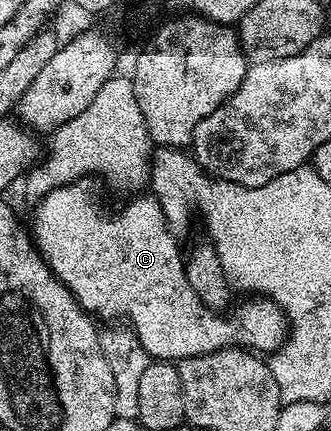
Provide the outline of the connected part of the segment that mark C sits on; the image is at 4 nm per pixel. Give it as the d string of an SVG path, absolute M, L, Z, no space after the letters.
M83 178L74 181L73 184L65 184L50 192L47 196L41 197L37 201L38 209L34 212L34 228L32 227L32 239L36 251L42 255L42 259L46 261L46 265L54 272L57 278L66 289L74 296L74 301L81 306L83 310L93 314L102 322L118 322L127 316L129 327L132 328L138 336L140 343L144 346L144 350L154 360L164 360L167 362L177 362L184 358L192 358L200 354L212 354L221 348L245 348L255 354L273 354L282 347L288 335L288 321L285 314L280 310L278 304L273 304L271 300L265 298L246 298L246 301L237 308L231 307L225 314L214 312L208 306L204 306L204 302L200 302L200 298L196 294L196 290L192 290L192 286L186 277L186 265L184 263L184 252L178 249L178 244L174 241L175 233L166 226L166 219L162 213L162 207L158 205L157 200L150 194L138 194L127 202L123 208L118 208L109 216L102 209L102 204L98 201L98 196L94 193L94 188L89 179Z

